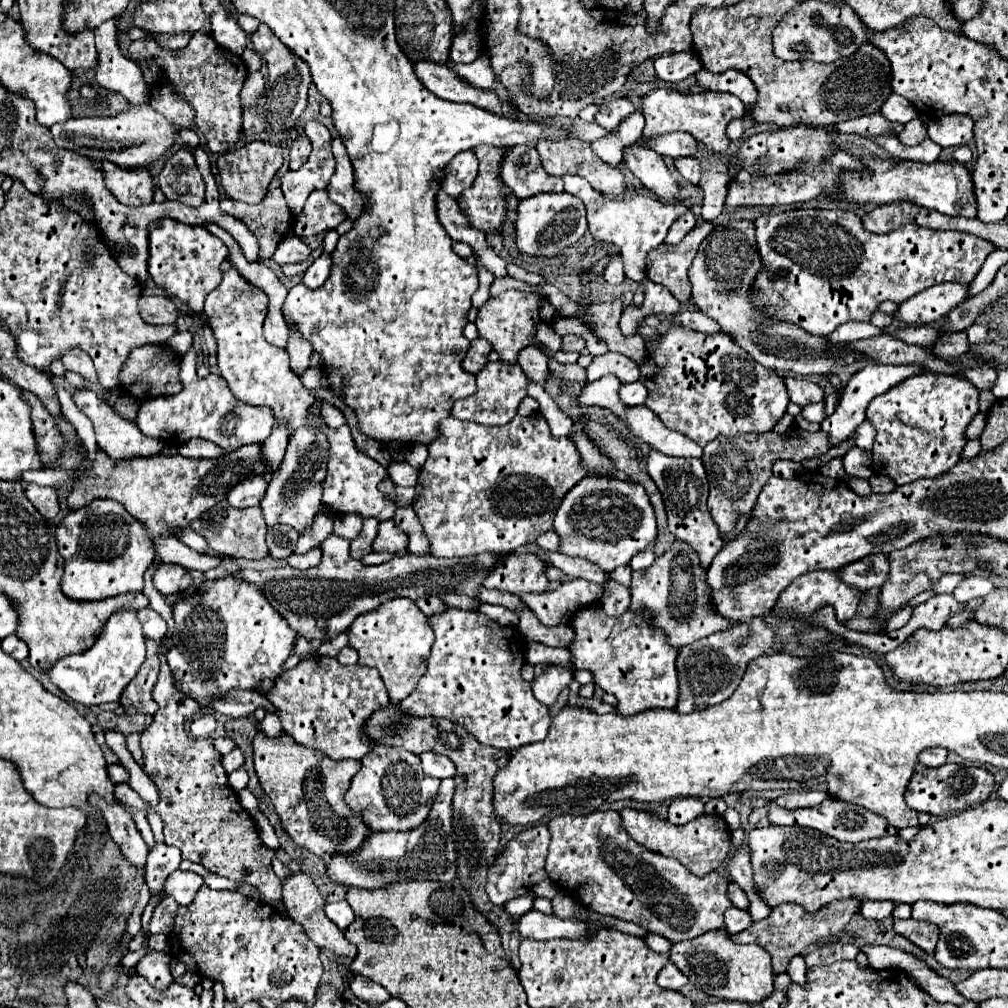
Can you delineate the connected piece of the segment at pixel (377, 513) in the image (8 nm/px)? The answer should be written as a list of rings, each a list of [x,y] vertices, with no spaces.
[[[346,424],[340,430],[324,428],[324,432],[326,432],[328,442],[330,442],[330,456],[328,456],[328,474],[326,474],[326,480],[324,480],[322,502],[334,506],[338,510],[338,514],[356,512],[362,518],[374,516],[378,520],[390,520],[394,516],[396,504],[388,502],[378,490],[378,482],[382,482],[388,476],[386,468],[382,468],[376,460],[360,454],[354,448],[350,428]]]

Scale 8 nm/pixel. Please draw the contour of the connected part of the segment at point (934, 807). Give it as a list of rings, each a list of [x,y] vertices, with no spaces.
[[[942,764],[932,770],[914,772],[908,790],[906,790],[906,804],[918,812],[928,812],[934,816],[946,816],[968,806],[982,804],[994,792],[994,776],[984,768],[968,768],[958,764]]]

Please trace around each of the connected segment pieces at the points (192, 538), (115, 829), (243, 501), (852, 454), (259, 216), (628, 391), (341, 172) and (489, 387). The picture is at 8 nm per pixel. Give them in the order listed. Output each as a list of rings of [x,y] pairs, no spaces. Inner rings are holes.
[[[189,528],[176,532],[174,536],[178,538],[182,543],[199,553],[205,553],[209,549],[205,538],[202,535],[193,532]]]
[[[90,794],[88,804],[104,814],[110,836],[114,838],[114,842],[120,844],[120,848],[122,848],[124,856],[128,858],[128,862],[134,864],[134,866],[144,866],[146,856],[148,856],[148,846],[144,844],[140,832],[136,830],[134,820],[130,818],[130,814],[118,804],[108,804],[98,794]]]
[[[248,478],[244,482],[240,482],[238,486],[234,486],[228,492],[228,502],[234,508],[250,508],[250,506],[258,506],[260,500],[264,498],[268,488],[268,482],[264,478]]]
[[[853,446],[846,454],[846,474],[852,478],[870,478],[872,476],[871,453]]]
[[[278,176],[270,182],[268,192],[262,202],[244,204],[244,202],[224,198],[224,200],[220,200],[220,208],[226,214],[246,222],[252,228],[252,232],[256,234],[258,244],[260,244],[260,258],[270,258],[276,252],[278,242],[292,228],[292,214],[286,206],[282,190],[280,190]]]
[[[636,380],[632,384],[622,384],[622,388],[620,388],[620,400],[624,404],[644,404],[646,396],[648,396],[646,386],[640,380]]]
[[[338,136],[334,140],[334,158],[336,170],[330,178],[328,194],[334,202],[338,202],[338,206],[344,208],[348,218],[358,218],[364,210],[364,198],[360,198],[360,192],[354,188],[354,168]]]
[[[502,360],[488,362],[476,374],[476,386],[478,388],[476,388],[474,396],[468,396],[468,398],[454,402],[454,406],[450,410],[452,418],[476,422],[482,426],[504,426],[516,416],[516,408],[518,408],[518,414],[522,414],[522,416],[530,416],[530,414],[538,412],[538,402],[534,398],[526,396],[526,376],[524,376],[520,364],[506,364]],[[520,400],[524,400],[524,402],[520,402]]]

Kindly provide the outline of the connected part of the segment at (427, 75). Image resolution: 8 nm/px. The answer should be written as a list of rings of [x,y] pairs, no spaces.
[[[418,60],[414,64],[414,72],[418,80],[438,98],[450,100],[450,102],[470,102],[474,106],[480,106],[484,110],[492,110],[494,114],[508,114],[514,118],[522,118],[520,110],[508,110],[508,106],[500,106],[496,94],[492,90],[484,92],[478,90],[466,82],[462,82],[450,68],[444,64]]]

